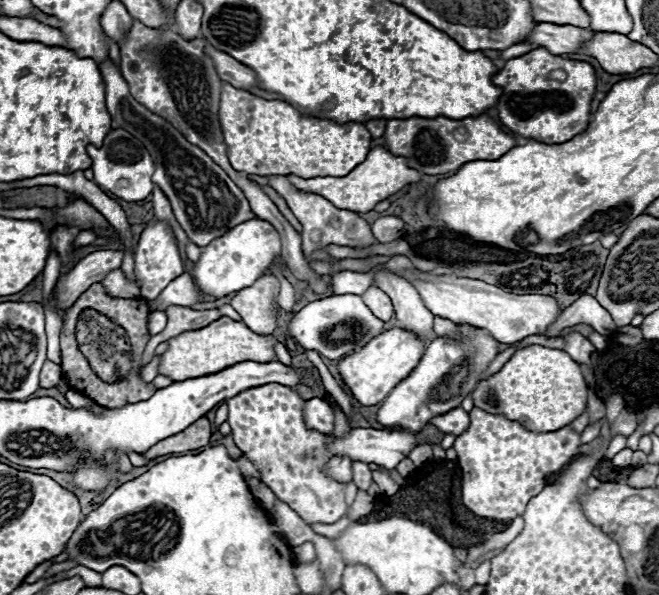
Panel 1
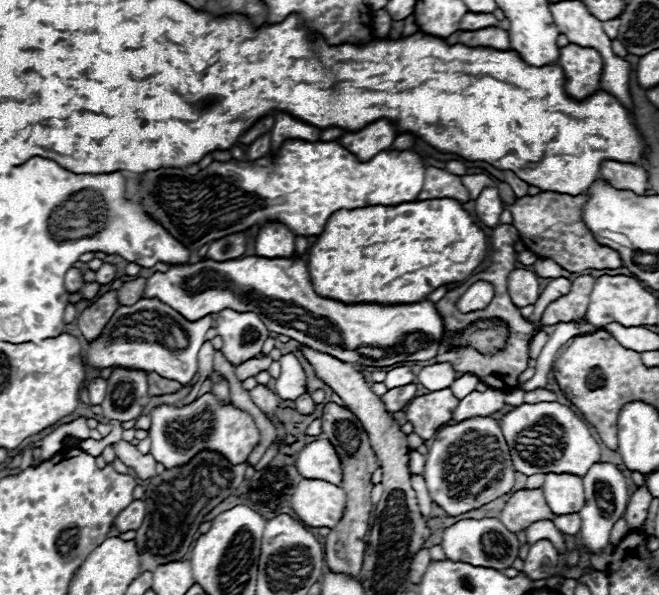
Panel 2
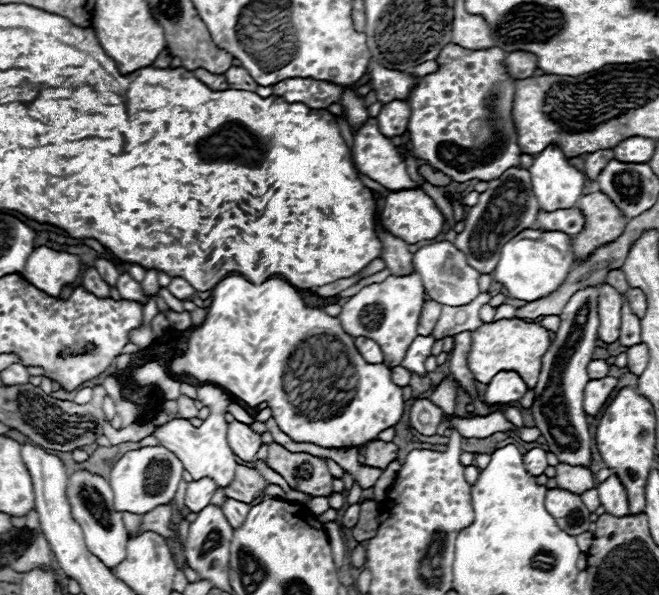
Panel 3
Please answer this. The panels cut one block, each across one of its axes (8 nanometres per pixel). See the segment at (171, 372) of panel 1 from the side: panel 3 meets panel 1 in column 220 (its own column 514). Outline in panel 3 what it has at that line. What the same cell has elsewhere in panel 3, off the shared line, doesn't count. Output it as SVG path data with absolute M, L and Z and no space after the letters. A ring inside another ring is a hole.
M504 318L482 324L472 332L472 346L468 352L468 368L478 382L490 382L502 370L518 370L528 388L534 388L542 368L542 356L550 348L550 332L540 324L530 324L522 318Z

